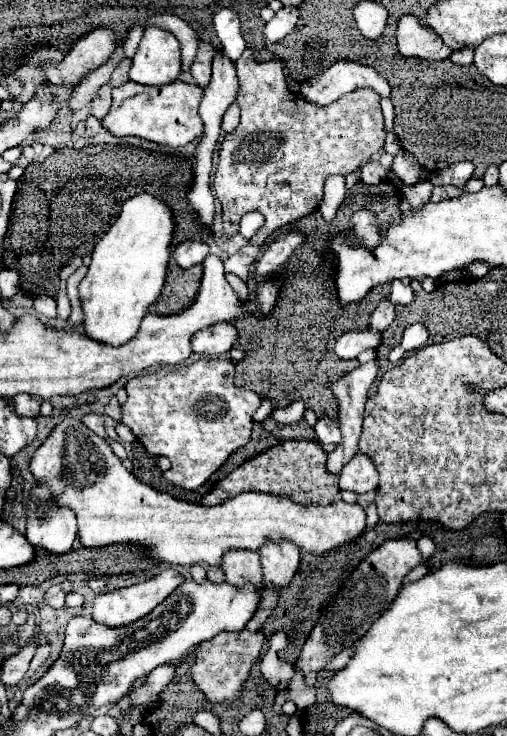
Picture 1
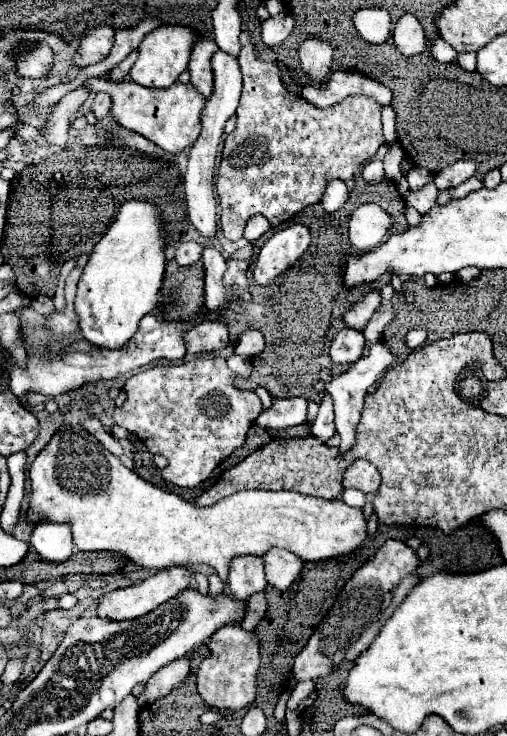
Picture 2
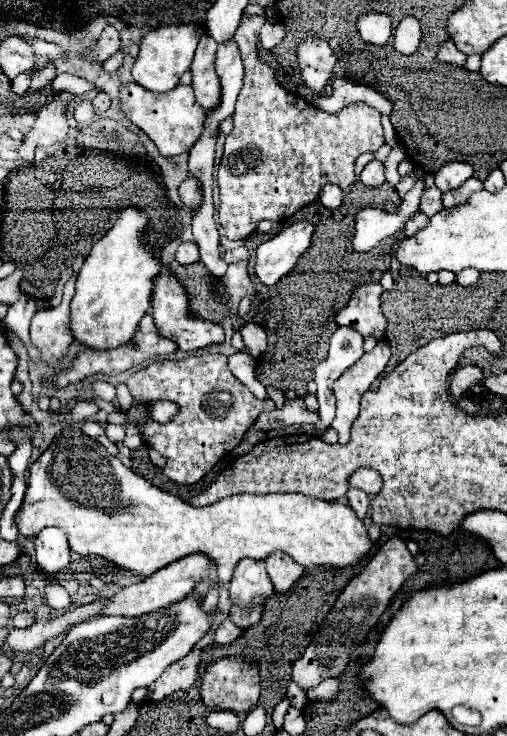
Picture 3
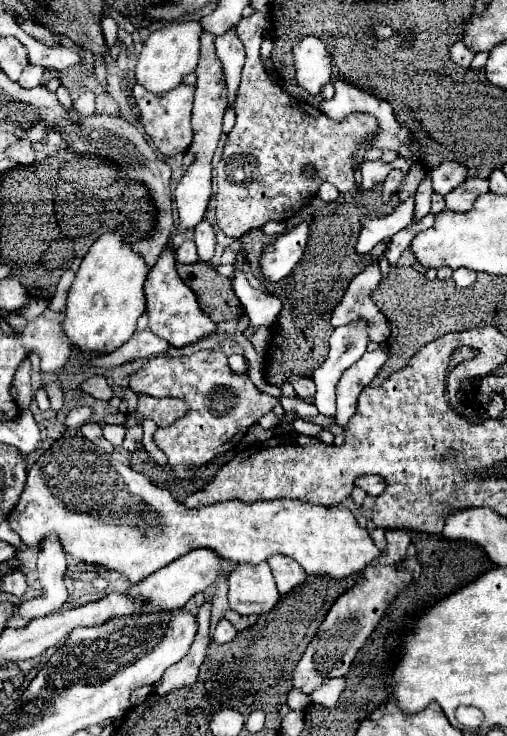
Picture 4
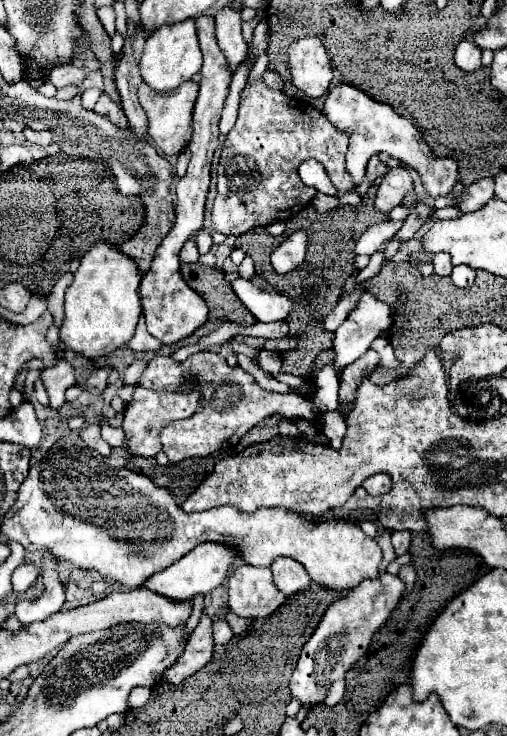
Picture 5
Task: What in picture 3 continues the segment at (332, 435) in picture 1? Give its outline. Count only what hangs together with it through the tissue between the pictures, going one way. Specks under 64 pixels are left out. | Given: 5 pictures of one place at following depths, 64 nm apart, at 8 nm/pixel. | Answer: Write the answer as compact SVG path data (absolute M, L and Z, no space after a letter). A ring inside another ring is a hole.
M338 328L332 334L330 340L330 352L328 358L314 370L314 382L318 384L318 414L320 414L320 422L316 424L318 436L330 428L332 420L334 420L334 412L336 412L336 400L334 400L334 392L332 392L332 384L338 380L338 376L342 372L346 372L346 368L350 368L354 362L360 360L360 356L364 354L362 350L364 346L364 336L360 336L360 332L356 332L354 328Z

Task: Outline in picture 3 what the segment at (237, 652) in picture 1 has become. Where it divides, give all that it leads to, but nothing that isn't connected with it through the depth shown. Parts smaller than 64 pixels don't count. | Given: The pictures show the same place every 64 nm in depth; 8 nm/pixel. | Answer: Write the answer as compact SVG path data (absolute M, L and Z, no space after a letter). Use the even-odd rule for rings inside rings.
M228 618L218 626L218 630L216 630L216 644L230 644L230 642L234 642L238 636L242 634L242 630L240 628L236 628ZM240 656L220 658L202 676L202 700L206 706L248 712L260 696L256 676L256 670L246 660L240 660Z

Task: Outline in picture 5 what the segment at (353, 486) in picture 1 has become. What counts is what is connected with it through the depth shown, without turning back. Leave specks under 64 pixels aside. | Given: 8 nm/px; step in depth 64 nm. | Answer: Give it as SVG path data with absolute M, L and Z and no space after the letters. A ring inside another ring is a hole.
M374 474L374 476L370 476L368 480L364 480L362 486L366 488L366 492L368 492L370 496L382 496L382 494L390 492L390 488L392 488L392 478L390 478L388 474Z

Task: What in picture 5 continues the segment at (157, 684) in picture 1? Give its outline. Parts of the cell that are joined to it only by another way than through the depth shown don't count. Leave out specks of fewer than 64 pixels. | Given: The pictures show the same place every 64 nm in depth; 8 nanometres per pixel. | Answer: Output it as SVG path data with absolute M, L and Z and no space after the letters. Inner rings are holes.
M202 616L196 630L186 642L184 654L178 662L164 672L164 680L170 684L182 684L188 676L198 672L206 662L210 662L214 652L214 634L212 634L212 620Z

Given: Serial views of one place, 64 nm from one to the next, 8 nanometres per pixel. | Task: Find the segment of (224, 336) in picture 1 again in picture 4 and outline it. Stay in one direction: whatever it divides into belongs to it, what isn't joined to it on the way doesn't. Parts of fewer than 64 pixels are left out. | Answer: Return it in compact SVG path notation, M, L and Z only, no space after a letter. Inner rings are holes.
M170 244L164 246L160 260L152 266L146 278L144 296L146 296L146 314L150 330L172 346L180 348L198 342L200 338L216 330L214 322L208 316L204 316L204 312L200 312L200 306L196 304L196 294L180 280L180 276L176 276L176 250Z

